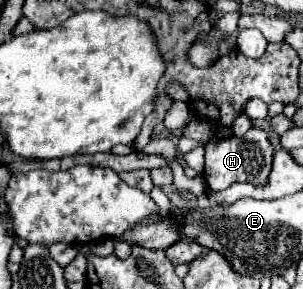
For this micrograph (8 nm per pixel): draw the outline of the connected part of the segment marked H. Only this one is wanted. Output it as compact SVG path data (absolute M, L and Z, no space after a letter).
M252 128L242 138L226 138L218 142L206 144L206 170L204 170L204 182L208 192L216 194L220 190L226 190L234 182L250 182L254 186L266 186L266 178L270 176L274 158L274 148L270 144L270 138L264 130Z

